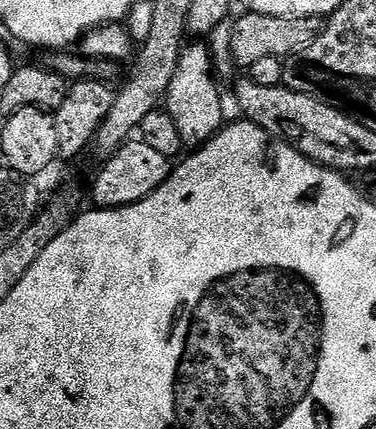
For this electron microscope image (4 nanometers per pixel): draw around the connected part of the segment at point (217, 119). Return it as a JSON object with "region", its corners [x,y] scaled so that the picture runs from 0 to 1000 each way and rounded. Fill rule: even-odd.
{"region":[[[500,100],[476,126],[460,191],[449,191],[439,235],[444,261],[481,310],[481,331],[497,350],[537,345],[553,326],[564,326],[582,310],[585,298],[598,289],[582,226],[588,205],[585,198],[572,198],[572,186],[561,179],[561,121],[540,105],[548,100],[508,100]]]}

